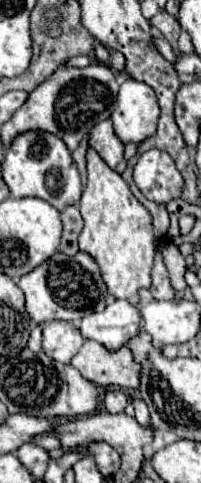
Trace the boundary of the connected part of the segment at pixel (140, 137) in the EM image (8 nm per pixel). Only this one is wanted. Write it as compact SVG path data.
M125 80L119 90L119 104L111 114L115 134L123 144L141 144L155 134L159 120L159 104L151 86Z

